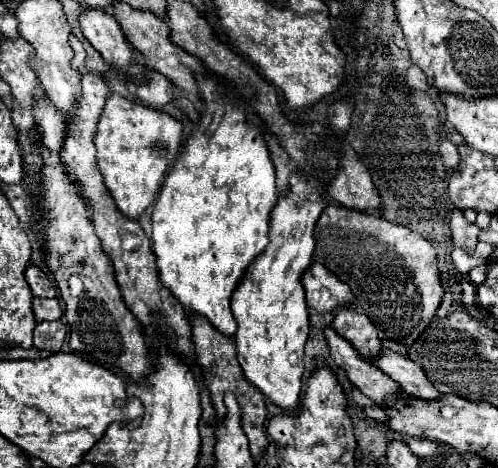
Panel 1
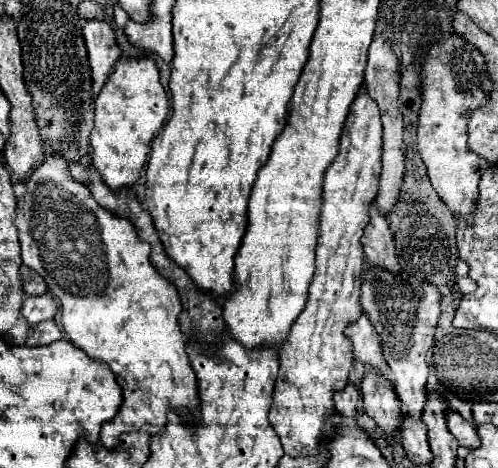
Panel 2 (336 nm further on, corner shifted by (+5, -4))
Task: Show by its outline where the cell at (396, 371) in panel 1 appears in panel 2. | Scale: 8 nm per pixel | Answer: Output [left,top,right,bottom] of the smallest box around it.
[448,413,480,449]

